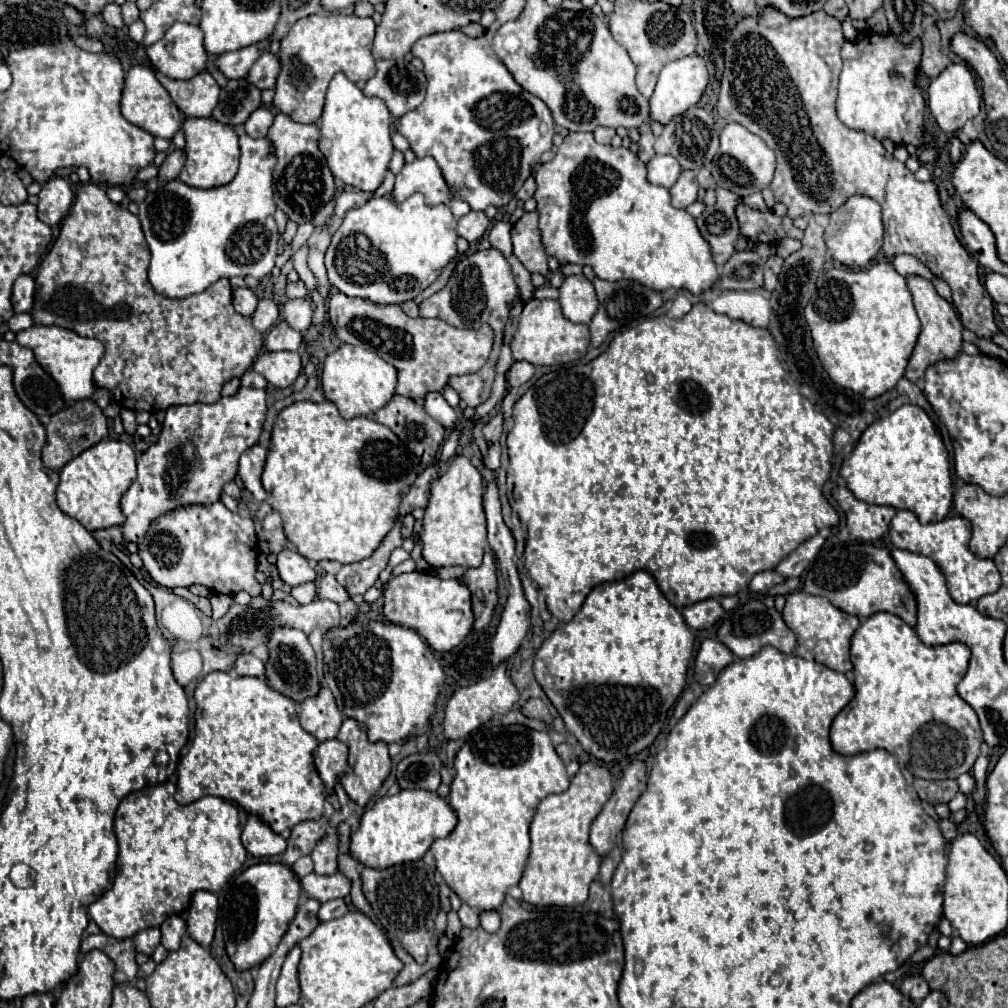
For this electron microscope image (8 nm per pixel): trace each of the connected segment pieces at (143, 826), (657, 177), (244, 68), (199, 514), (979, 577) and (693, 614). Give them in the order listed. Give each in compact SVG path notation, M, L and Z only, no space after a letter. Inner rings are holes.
M163 782L131 792L121 800L115 812L115 836L119 842L119 874L113 888L89 906L89 916L97 926L113 938L131 938L143 928L161 926L171 914L181 914L189 908L189 900L197 890L219 892L223 884L243 866L247 850L241 842L239 810L233 802L217 796L203 796L197 802L181 806L173 798L175 784Z
M655 156L647 164L647 170L647 180L663 188L671 188L681 174L681 166L677 164L677 160L673 160L673 156Z
M245 46L241 50L235 52L225 52L221 56L217 56L213 68L219 70L221 74L225 74L229 80L239 80L245 78L249 68L253 66L253 62L261 56L257 46Z
M221 500L209 506L191 504L175 508L163 516L159 516L147 530L145 538L139 542L139 556L143 560L145 570L149 576L169 590L177 586L191 586L191 584L203 584L211 592L229 594L235 596L237 592L245 590L251 596L261 594L261 586L255 580L257 572L257 534L251 518L243 518L235 512L231 512Z
M899 510L891 520L889 536L895 548L909 550L915 554L923 554L931 558L945 574L949 592L955 602L959 604L975 604L981 596L997 592L1001 586L1001 576L991 558L979 558L969 550L969 536L971 536L971 522L963 516L951 516L941 522L921 524L917 516L909 510Z
M709 598L703 602L697 602L693 606L687 606L683 610L683 618L685 622L695 628L695 630L703 630L703 628L711 628L717 624L717 620L725 614L723 606L719 604L719 600Z

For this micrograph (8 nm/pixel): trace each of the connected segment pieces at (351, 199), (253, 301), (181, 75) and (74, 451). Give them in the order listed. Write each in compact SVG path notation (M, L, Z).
M345 190L337 196L335 200L335 214L339 218L343 218L351 208L361 208L373 194L367 192L359 192L359 190Z
M237 288L233 290L233 308L241 316L251 316L257 308L257 296L249 288Z
M175 22L167 32L165 36L147 48L147 56L151 60L151 64L167 78L173 78L173 80L189 80L193 78L197 72L203 72L207 68L207 60L209 60L209 54L203 46L203 32L199 26L193 26L193 24L185 24L185 22Z
M77 400L75 406L63 408L61 412L51 416L47 424L47 444L43 446L43 464L51 470L61 470L69 460L77 458L83 450L101 442L107 436L107 418L103 410L93 400Z

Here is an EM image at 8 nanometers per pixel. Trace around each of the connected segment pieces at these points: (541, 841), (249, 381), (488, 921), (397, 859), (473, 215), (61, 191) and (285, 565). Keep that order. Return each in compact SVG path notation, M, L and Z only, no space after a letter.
M585 762L579 766L579 772L571 778L571 786L563 794L551 794L537 806L535 818L529 828L531 836L531 852L529 860L523 872L523 878L519 882L519 888L523 892L523 900L531 906L577 906L587 900L589 884L595 880L601 856L595 852L595 848L589 842L589 826L595 820L595 816L601 812L603 804L609 800L613 792L613 778L607 766L599 762Z
M247 370L243 376L241 376L241 386L247 386L247 388L267 388L267 380L253 372L253 370Z
M483 912L481 914L481 928L489 934L495 934L499 930L499 914L497 912Z
M401 790L395 796L379 798L373 808L361 816L359 830L353 834L353 856L371 868L389 868L393 864L421 860L433 840L445 838L457 826L457 812L449 800L429 790Z
M469 212L467 216L461 216L457 222L457 234L465 238L469 244L479 242L487 228L489 228L489 218L485 216L485 212Z
M51 178L41 186L37 216L41 222L55 226L67 216L71 202L73 202L73 190L69 182L63 178Z
M283 550L283 552L279 552L279 556L277 556L277 568L279 568L279 576L289 586L299 586L303 582L309 582L309 580L317 578L317 572L309 564L309 560L305 560L295 550Z

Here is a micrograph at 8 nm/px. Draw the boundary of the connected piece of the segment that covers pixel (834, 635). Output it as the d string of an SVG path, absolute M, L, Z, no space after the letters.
M791 592L791 594L787 594L787 604L783 608L783 620L785 620L785 624L789 624L789 628L797 636L797 648L795 648L797 656L807 658L807 660L813 658L815 662L825 664L825 666L829 666L837 672L843 672L843 674L853 670L849 646L851 646L853 632L861 624L857 616L851 616L851 614L839 610L823 596L811 596L805 592Z

